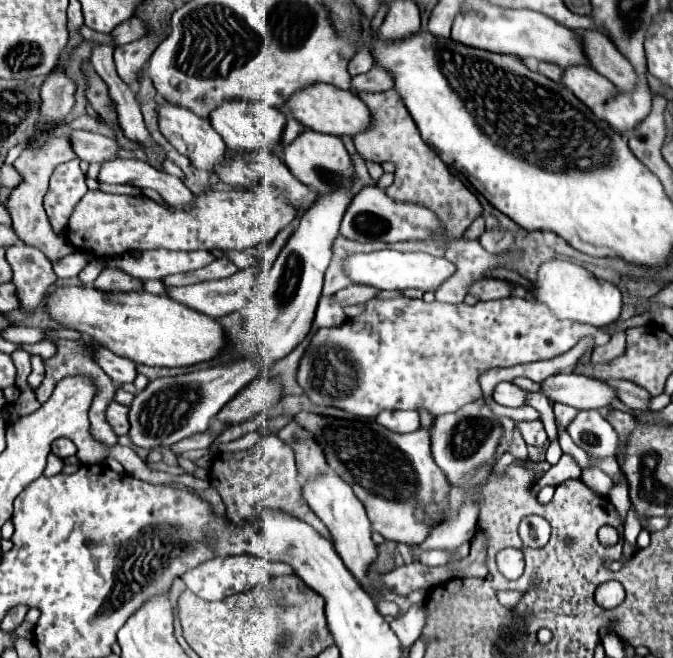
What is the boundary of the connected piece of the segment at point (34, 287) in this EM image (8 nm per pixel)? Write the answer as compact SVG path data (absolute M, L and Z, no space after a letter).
M16 244L8 248L6 258L14 270L12 282L18 288L22 308L34 310L42 300L46 288L58 278L52 270L50 260L38 248L28 244Z

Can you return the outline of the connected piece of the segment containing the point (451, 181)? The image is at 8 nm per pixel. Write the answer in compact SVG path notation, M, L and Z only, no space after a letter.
M396 90L370 94L362 92L358 96L368 106L372 116L372 124L368 126L368 130L360 132L360 136L354 136L354 146L358 154L364 160L390 160L396 164L396 178L394 184L386 188L386 194L392 198L408 198L408 202L420 204L436 212L440 224L444 224L444 234L448 236L448 240L456 240L456 236L462 236L464 230L478 216L482 216L482 206L478 198L448 170L448 166L436 156L436 152L420 138L420 132Z

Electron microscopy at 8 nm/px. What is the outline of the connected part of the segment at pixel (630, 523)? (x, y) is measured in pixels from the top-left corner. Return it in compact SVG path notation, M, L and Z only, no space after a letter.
M628 510L626 514L626 520L624 520L624 540L630 542L632 546L636 546L636 536L640 532L640 522L636 520L636 514L632 510Z

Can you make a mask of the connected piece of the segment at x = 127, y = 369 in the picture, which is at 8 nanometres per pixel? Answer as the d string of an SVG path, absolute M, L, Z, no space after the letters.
M102 346L96 348L96 362L112 378L114 384L134 382L134 378L138 374L136 364L132 364L132 360L128 360L124 356L116 356L114 352L108 352L108 348L102 348Z

